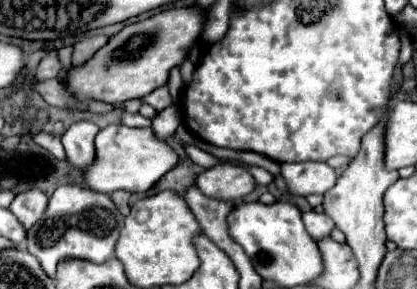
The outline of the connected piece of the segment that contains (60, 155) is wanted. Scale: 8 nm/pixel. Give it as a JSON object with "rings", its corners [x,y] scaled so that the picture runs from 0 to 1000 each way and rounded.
{"rings":[[[94,457],[94,464],[79,471],[79,484],[84,484],[94,505],[113,512],[137,554],[156,554],[156,519],[151,519],[151,498],[146,498],[146,484],[141,484],[137,471],[122,471],[122,464],[113,464],[113,457]]]}

